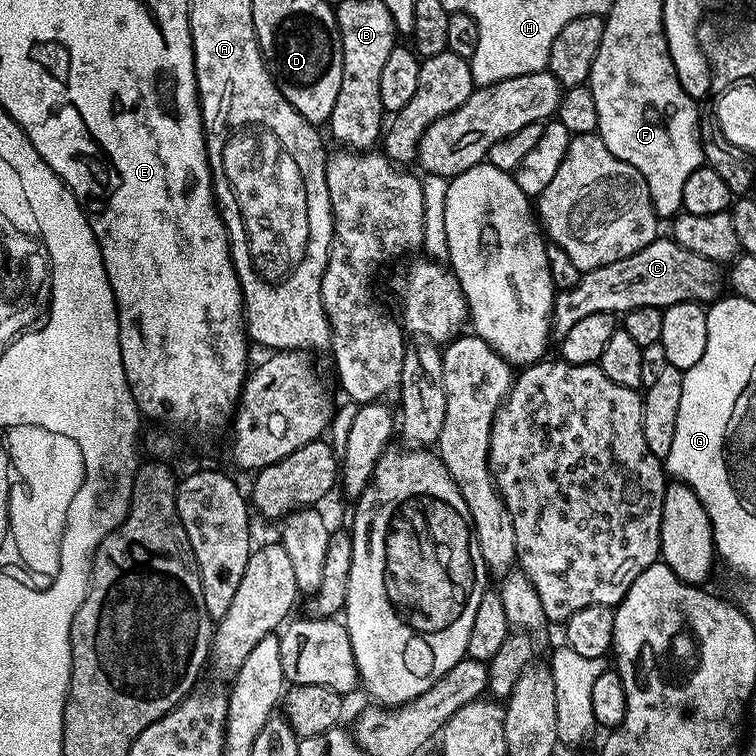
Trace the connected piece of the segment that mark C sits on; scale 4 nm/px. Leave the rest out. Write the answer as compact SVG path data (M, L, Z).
M657 238L642 246L642 250L630 254L630 258L583 273L578 286L570 286L565 292L557 291L552 301L551 335L556 338L565 336L580 319L586 318L586 314L623 314L638 306L665 309L688 301L711 305L721 299L723 288L726 288L726 276L720 273L720 268L717 261L694 254L694 250L686 250L677 240Z

